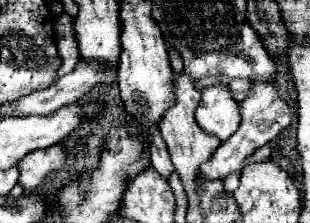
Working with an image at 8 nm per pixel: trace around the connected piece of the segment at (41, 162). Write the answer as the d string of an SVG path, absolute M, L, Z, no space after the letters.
M52 145L46 149L32 151L30 155L24 155L24 159L16 163L16 167L20 169L18 185L24 191L38 187L50 171L58 171L64 165L64 157L66 153L60 145Z

